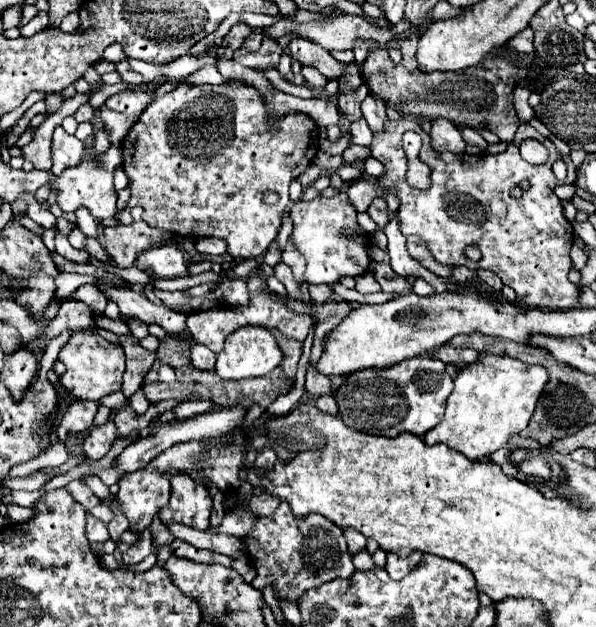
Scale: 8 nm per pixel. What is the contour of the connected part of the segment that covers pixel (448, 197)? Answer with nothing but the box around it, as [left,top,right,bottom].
[370,117,580,309]

